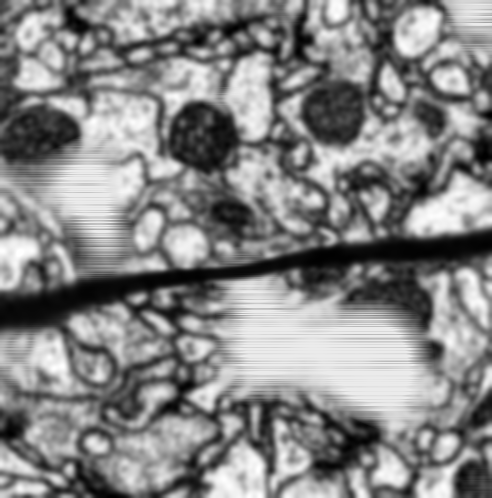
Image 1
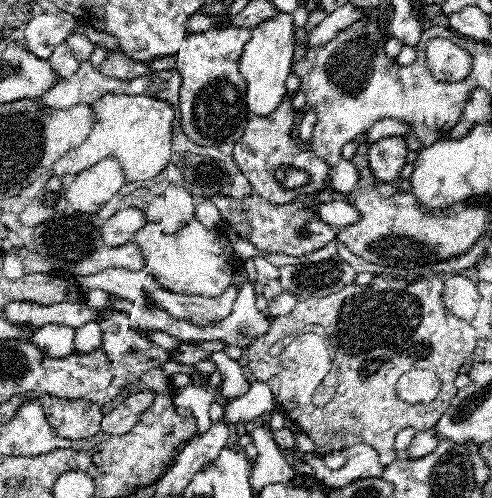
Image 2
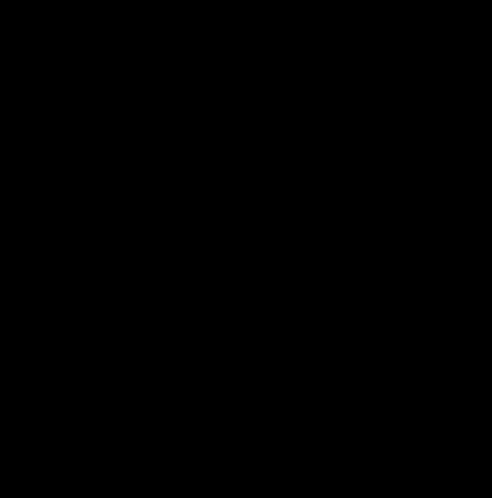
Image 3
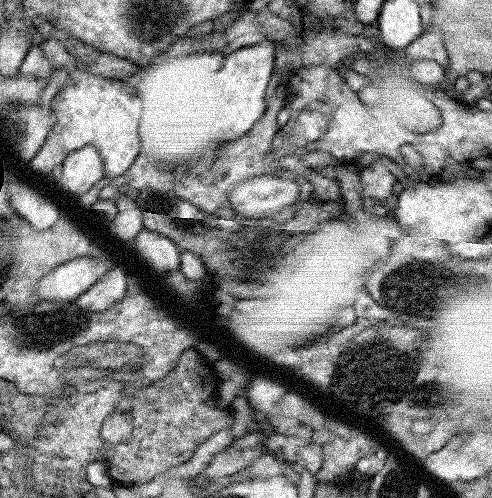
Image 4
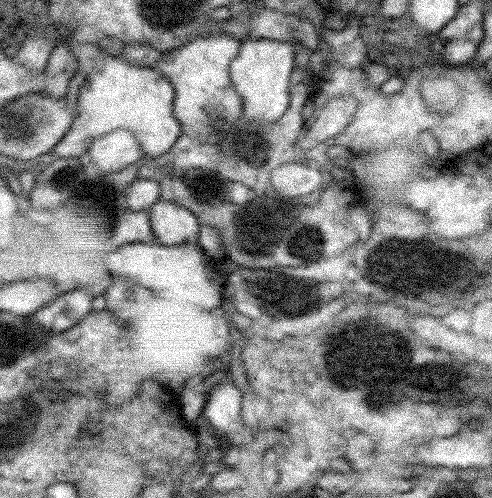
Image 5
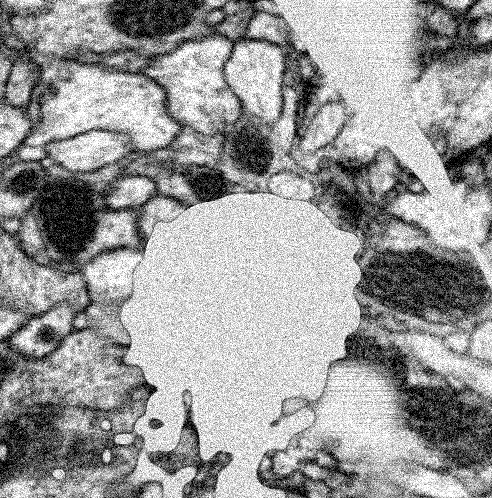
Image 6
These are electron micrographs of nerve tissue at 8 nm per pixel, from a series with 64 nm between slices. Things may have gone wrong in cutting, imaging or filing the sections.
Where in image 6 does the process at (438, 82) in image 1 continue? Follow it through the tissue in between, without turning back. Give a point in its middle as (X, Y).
(487, 29)

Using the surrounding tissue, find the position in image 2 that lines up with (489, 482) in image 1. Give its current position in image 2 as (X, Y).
(469, 470)

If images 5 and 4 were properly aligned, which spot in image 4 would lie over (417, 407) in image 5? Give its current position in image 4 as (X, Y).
(411, 425)

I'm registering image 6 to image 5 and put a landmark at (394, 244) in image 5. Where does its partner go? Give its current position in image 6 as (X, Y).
(389, 257)

